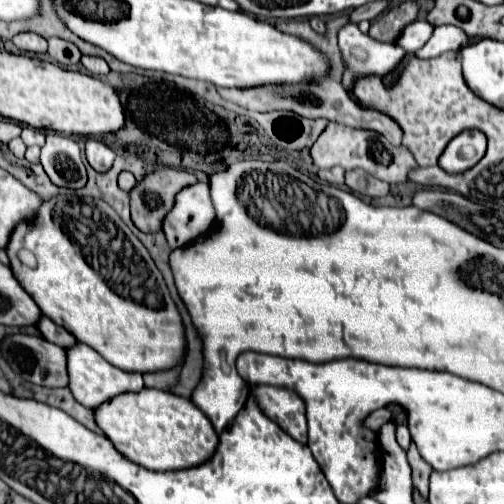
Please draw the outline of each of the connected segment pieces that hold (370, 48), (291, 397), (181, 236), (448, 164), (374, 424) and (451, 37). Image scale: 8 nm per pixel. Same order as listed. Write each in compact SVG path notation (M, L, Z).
M353 22L345 24L339 30L339 48L347 62L347 70L343 74L345 90L353 90L355 82L363 76L375 74L383 78L405 56L403 48L397 44L383 44L373 40L363 34Z
M257 386L255 398L265 416L269 416L281 430L301 444L307 444L307 420L305 420L305 402L297 392L289 388Z
M205 182L183 188L175 198L173 210L163 220L163 232L173 250L207 234L213 226L215 208L209 198L209 184Z
M451 140L439 158L439 166L451 174L463 172L475 166L483 158L483 154L485 154L483 144L453 144Z
M379 408L379 410L373 410L365 420L363 420L363 424L365 424L365 428L369 428L369 430L379 430L385 422L389 422L391 420L391 412L387 410L387 408Z
M439 26L435 28L429 42L415 52L417 58L433 58L447 50L461 50L467 46L467 34L457 26Z

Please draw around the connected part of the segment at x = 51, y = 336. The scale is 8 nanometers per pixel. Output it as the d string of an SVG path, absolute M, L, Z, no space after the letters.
M41 316L37 328L41 330L41 334L43 334L45 340L49 340L49 342L61 346L61 348L73 348L73 344L77 342L75 336L71 336L65 328L57 326L57 324L55 324L53 320L49 320L47 316Z

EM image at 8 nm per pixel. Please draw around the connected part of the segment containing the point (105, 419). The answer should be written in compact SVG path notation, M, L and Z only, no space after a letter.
M143 388L139 394L129 392L115 396L113 400L101 404L95 410L95 422L105 432L105 436L113 440L113 444L119 448L123 456L149 470L185 470L205 464L207 460L213 458L219 440L219 434L215 432L211 420L191 400L155 388Z

